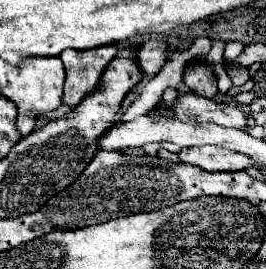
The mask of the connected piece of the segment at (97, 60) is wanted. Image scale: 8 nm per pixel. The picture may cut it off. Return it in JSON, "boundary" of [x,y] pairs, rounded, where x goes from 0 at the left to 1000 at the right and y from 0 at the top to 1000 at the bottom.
{"boundary":[[[432,160],[342,190],[282,190],[282,182],[237,190],[237,204],[222,204],[252,264],[237,390],[282,398],[289,383],[305,383],[305,368],[372,316],[380,271],[432,204],[440,204]]]}

